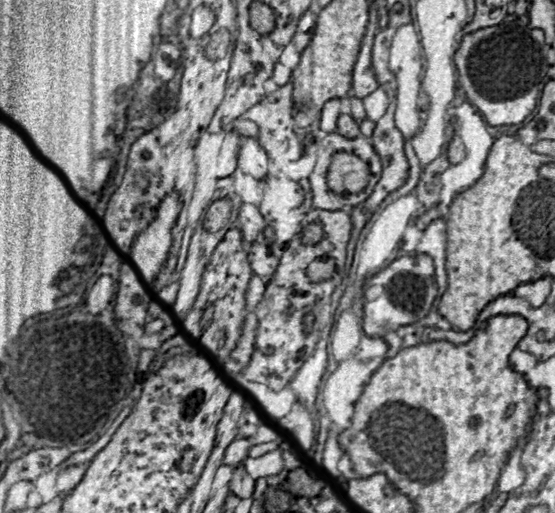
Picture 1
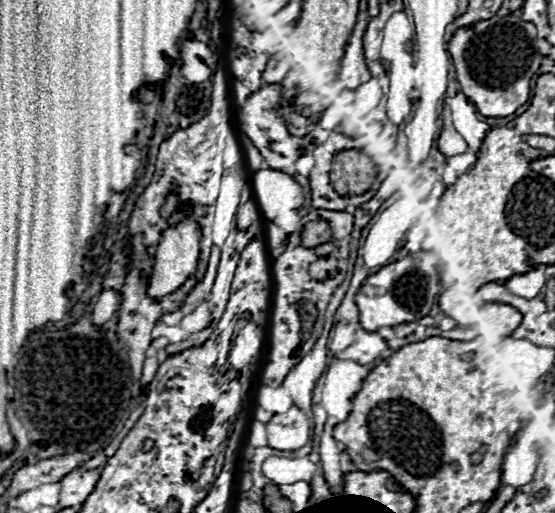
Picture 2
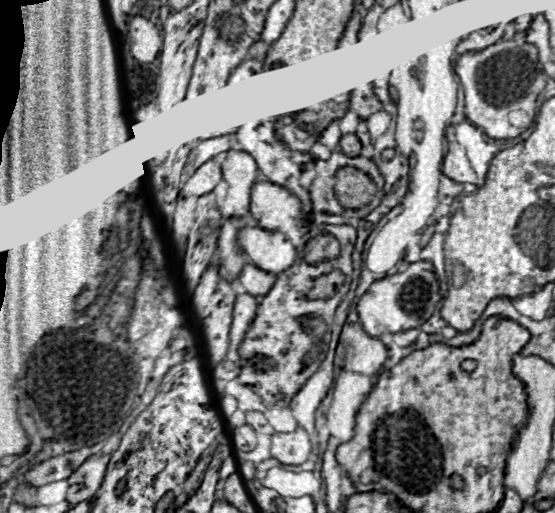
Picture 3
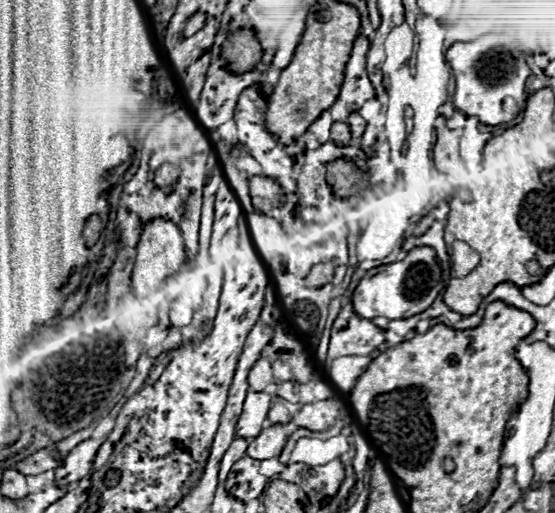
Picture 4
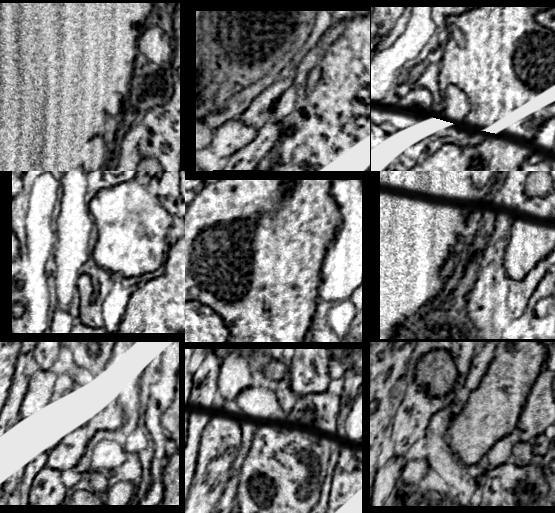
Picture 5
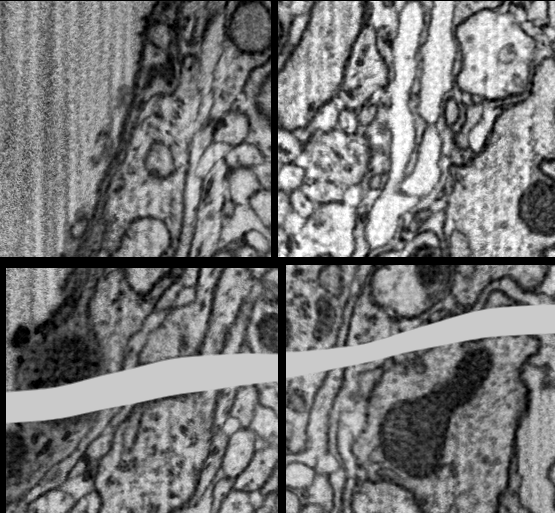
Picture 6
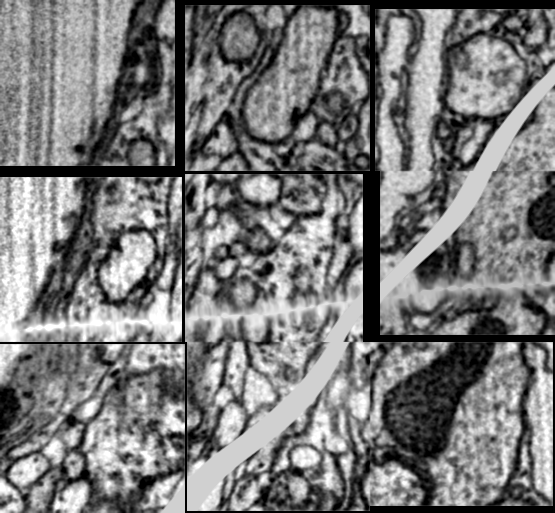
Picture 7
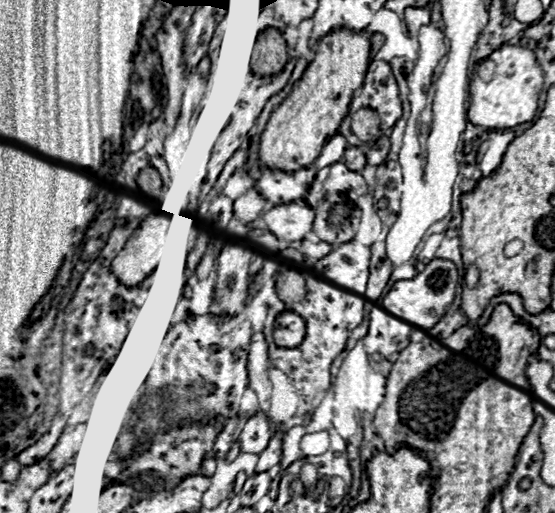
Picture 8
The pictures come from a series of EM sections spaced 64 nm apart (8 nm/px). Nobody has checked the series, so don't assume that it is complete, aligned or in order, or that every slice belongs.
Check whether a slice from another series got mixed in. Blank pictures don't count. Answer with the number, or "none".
none

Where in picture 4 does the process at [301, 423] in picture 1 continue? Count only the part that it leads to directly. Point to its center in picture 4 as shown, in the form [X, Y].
[319, 416]

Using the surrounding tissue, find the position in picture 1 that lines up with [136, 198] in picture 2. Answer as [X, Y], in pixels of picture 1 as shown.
[108, 201]

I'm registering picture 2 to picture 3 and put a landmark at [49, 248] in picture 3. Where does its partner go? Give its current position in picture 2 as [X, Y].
[43, 240]

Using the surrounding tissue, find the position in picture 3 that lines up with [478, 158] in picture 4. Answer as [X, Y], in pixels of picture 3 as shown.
[485, 167]

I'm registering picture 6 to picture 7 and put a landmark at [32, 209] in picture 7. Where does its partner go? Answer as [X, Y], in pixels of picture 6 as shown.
[46, 204]

